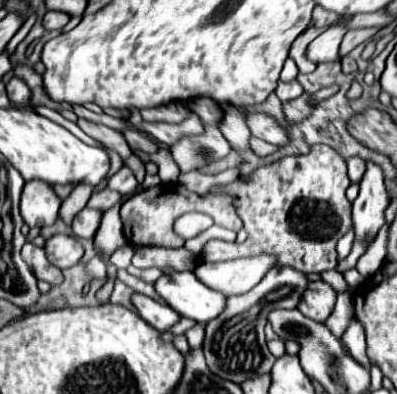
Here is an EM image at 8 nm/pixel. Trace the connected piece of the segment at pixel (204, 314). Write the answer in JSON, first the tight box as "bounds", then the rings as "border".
{"bounds":[154,271,226,323],"border":[[[186,271],[186,273],[174,273],[174,275],[162,275],[156,283],[154,283],[158,295],[170,305],[174,307],[174,311],[178,311],[182,317],[194,319],[196,323],[208,323],[208,319],[216,319],[224,307],[226,307],[226,295],[222,295],[220,291],[214,291],[210,287],[206,287],[194,273]]]}

